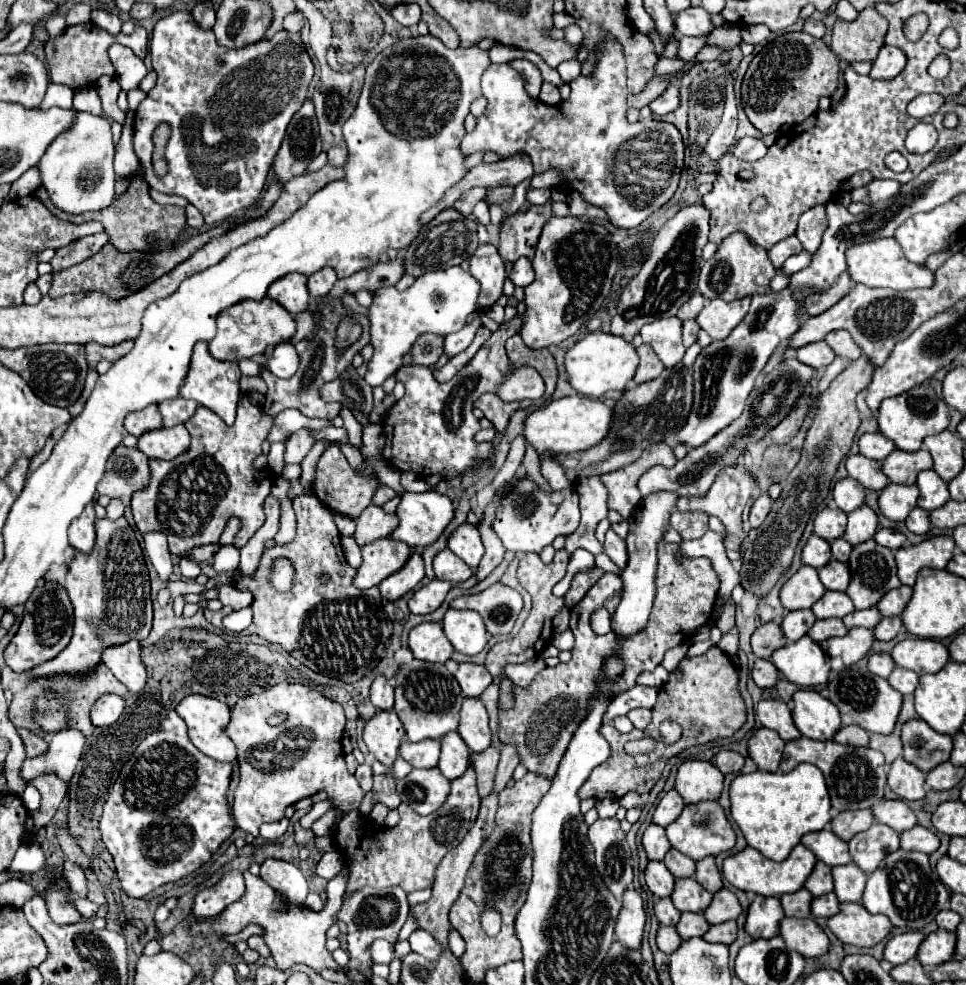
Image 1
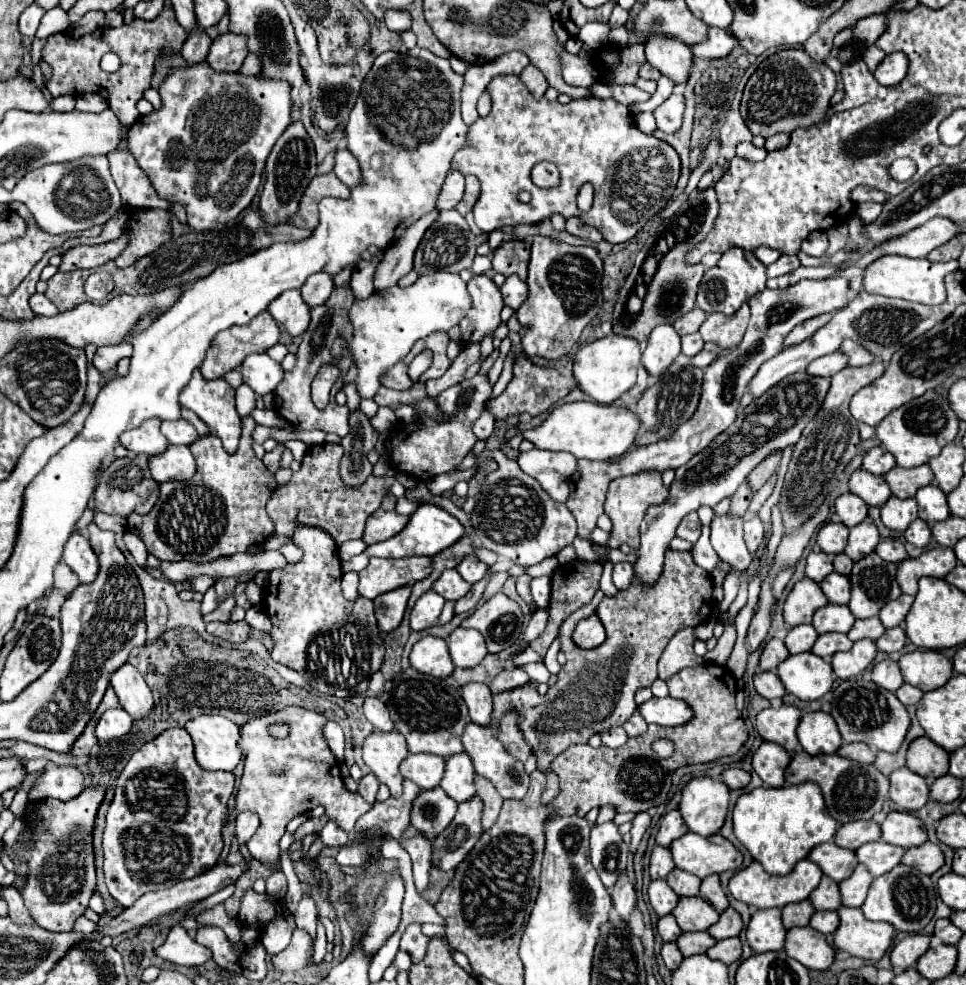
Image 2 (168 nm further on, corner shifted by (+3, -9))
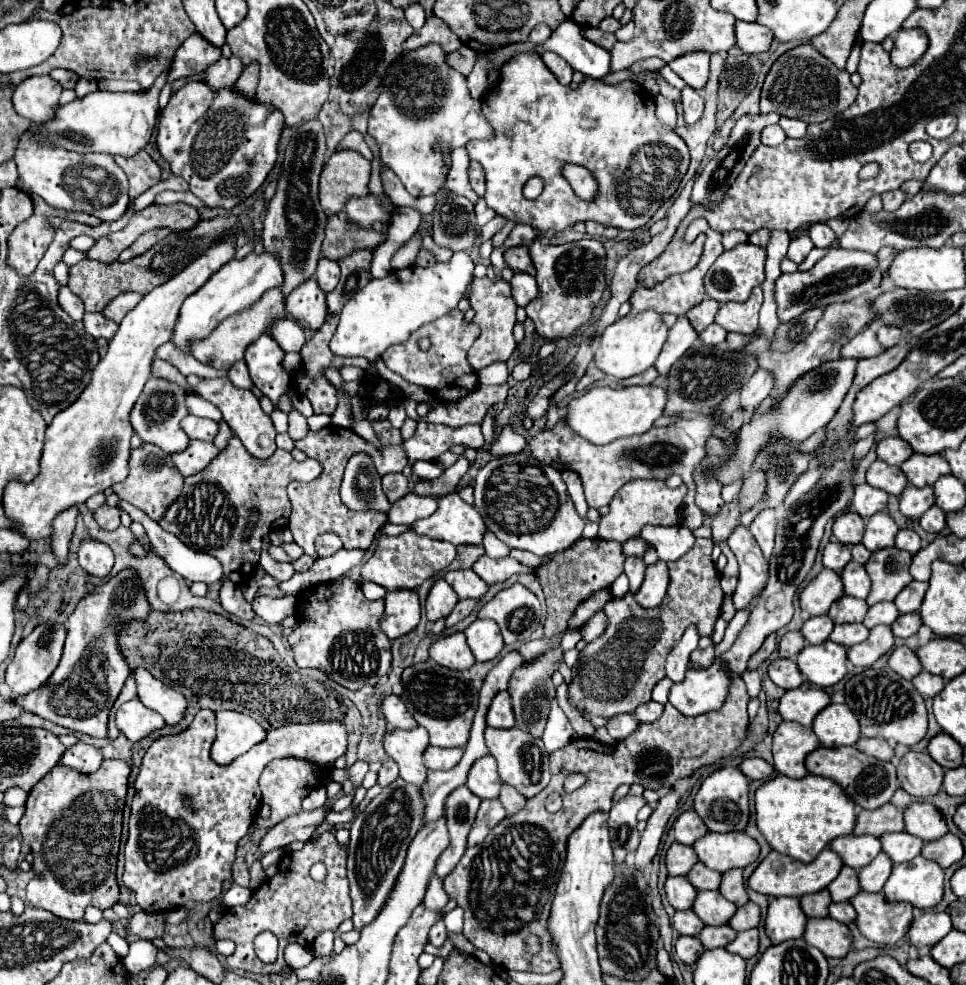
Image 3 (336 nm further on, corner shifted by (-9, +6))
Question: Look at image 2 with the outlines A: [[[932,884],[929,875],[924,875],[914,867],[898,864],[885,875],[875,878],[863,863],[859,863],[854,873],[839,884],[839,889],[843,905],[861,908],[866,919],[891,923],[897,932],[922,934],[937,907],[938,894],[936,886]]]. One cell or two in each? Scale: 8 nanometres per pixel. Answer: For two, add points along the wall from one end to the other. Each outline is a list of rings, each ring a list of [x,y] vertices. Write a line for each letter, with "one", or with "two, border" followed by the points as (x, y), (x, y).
A: two, border (874, 877), (869, 884), (861, 907)

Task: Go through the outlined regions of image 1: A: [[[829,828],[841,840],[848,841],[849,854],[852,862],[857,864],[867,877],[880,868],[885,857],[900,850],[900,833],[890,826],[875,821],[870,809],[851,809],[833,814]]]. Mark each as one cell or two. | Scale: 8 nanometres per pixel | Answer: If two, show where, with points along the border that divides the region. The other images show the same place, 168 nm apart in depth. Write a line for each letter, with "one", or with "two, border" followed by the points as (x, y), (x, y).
A: two, border (876, 821), (861, 831), (847, 840)

